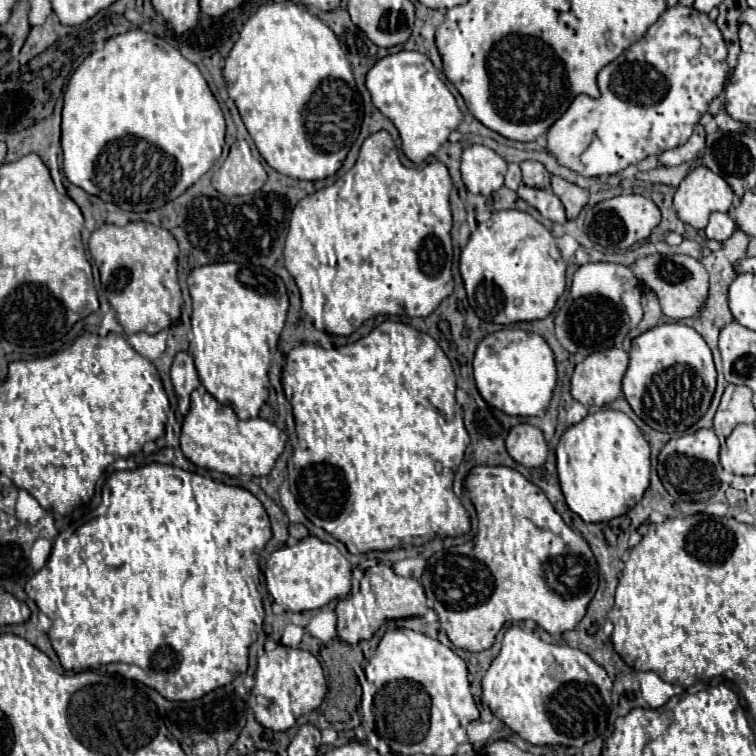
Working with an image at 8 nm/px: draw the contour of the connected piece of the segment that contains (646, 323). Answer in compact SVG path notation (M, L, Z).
M651 289L643 291L641 303L643 303L645 315L643 315L641 323L637 325L637 333L643 333L643 331L655 327L659 323L659 319L661 319L661 305L659 305L659 301L657 301L657 297L655 297L655 293Z

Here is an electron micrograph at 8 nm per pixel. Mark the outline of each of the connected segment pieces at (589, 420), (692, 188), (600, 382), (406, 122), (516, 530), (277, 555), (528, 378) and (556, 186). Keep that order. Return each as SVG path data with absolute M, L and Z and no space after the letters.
M599 409L571 425L557 445L557 473L573 513L585 523L601 523L625 515L649 487L649 443L641 429L621 411Z
M695 167L683 181L681 185L677 187L677 193L675 193L675 211L677 211L677 217L695 227L695 229L705 229L707 227L707 221L709 221L709 215L715 213L715 211L721 211L721 213L727 213L729 207L733 203L733 191L731 187L713 171L709 171L707 167Z
M623 349L591 353L573 371L571 395L587 409L609 405L621 395L621 379L627 371L629 355Z
M399 51L379 59L367 73L367 89L373 105L397 127L403 141L403 153L413 163L421 163L433 155L463 119L453 93L439 79L429 57L419 51Z
M477 465L469 471L465 489L476 509L478 533L473 541L429 557L423 577L429 607L437 613L451 643L473 653L485 651L493 645L497 631L505 623L517 621L535 621L551 635L571 631L583 619L597 591L597 561L587 541L561 519L545 493L515 469Z
M309 535L295 545L283 545L271 553L265 565L265 581L277 605L285 611L301 613L345 597L351 591L351 565L335 545Z
M501 329L483 337L475 351L473 375L481 397L491 407L519 417L545 415L557 383L551 347L541 335L523 329Z
M551 177L551 189L561 199L561 203L565 205L567 219L575 219L589 201L587 189L583 189L579 185L573 185L573 183L565 181L563 177Z

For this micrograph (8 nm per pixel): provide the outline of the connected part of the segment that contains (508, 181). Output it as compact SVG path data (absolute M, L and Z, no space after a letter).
M509 163L509 171L505 175L505 185L515 191L519 187L519 183L521 183L521 169L517 163Z

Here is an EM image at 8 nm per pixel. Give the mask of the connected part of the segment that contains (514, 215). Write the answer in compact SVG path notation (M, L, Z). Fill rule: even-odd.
M517 209L497 211L491 215L489 221L479 223L477 229L471 233L469 243L461 251L459 261L459 271L465 283L469 305L479 319L499 325L545 319L553 311L557 299L565 293L565 269L567 265L559 255L551 231L535 221L531 215Z

